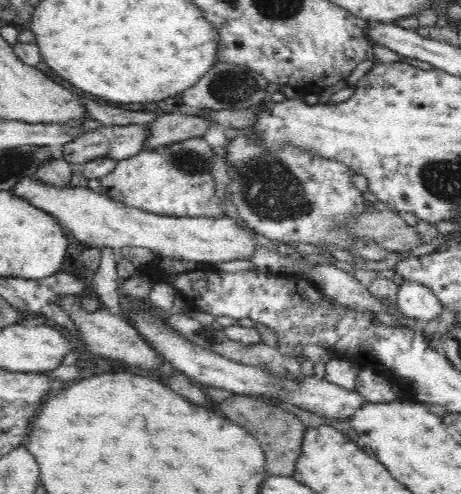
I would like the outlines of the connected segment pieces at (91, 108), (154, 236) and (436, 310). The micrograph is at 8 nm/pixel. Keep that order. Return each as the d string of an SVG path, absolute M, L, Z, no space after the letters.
M84 100L84 109L86 109L86 116L108 126L149 124L149 122L154 122L161 115L157 111L132 112L132 110L124 110L124 108L116 108L116 106L98 104L98 102L92 102L92 100Z
M35 176L22 178L11 189L35 208L56 218L59 225L74 235L81 248L116 249L130 246L148 248L156 257L192 260L212 264L229 260L249 260L258 242L232 218L175 218L145 212L106 197L85 185L59 188L45 184Z
M404 281L398 288L397 308L410 320L422 325L440 318L443 306L434 293L423 284Z

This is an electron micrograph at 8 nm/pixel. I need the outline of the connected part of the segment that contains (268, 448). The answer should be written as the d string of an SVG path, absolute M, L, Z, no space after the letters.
M232 394L218 404L218 414L224 414L247 430L261 444L266 456L265 471L268 475L293 476L293 472L301 455L302 439L307 427L294 415L270 403L250 397L248 395Z

